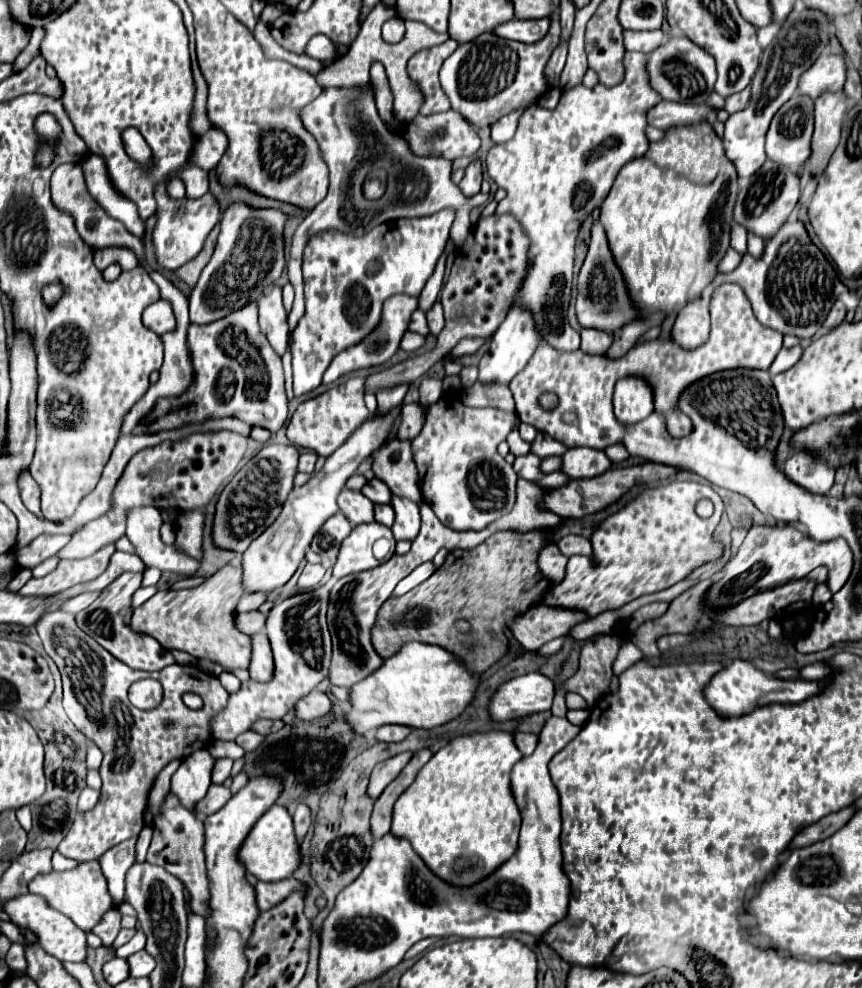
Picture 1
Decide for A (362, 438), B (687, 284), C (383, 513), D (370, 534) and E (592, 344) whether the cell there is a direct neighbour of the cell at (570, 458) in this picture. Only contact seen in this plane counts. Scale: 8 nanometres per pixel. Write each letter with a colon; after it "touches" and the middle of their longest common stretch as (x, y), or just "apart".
A: apart
B: apart
C: apart
D: apart
E: apart

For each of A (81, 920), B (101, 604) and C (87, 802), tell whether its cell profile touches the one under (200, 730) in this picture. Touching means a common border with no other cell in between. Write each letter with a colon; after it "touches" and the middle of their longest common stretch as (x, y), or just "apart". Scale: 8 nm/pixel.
A: touches (89, 860)
B: touches (124, 662)
C: touches (94, 805)

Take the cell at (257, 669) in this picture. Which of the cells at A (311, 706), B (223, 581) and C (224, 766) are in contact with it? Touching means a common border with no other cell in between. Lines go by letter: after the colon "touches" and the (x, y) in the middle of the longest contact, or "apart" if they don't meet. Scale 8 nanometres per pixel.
A: apart
B: touches (251, 651)
C: apart

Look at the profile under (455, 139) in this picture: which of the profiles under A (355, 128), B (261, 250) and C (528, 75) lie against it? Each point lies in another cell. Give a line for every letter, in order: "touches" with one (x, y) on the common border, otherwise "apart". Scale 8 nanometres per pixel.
A: touches (422, 156)
B: apart
C: touches (465, 117)

